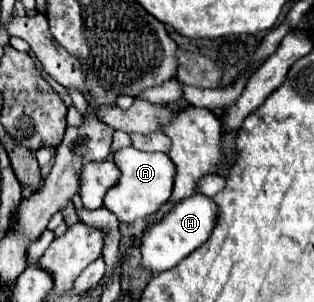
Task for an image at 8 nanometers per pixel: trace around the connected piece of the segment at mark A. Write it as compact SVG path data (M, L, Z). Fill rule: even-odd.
M123 147L115 153L115 163L121 169L121 179L105 195L105 207L117 215L119 221L133 223L155 213L159 205L169 201L175 179L175 165L165 153L145 153L135 147Z

